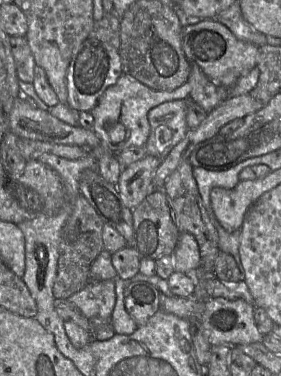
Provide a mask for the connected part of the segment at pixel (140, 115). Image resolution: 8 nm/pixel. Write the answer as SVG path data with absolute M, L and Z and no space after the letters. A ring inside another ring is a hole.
M122 74L117 82L103 93L97 105L92 109L91 113L94 117L92 130L113 153L131 146L145 146L150 134L148 112L166 101L188 99L190 92L191 86L188 82L171 91L160 91L151 89L138 80Z

